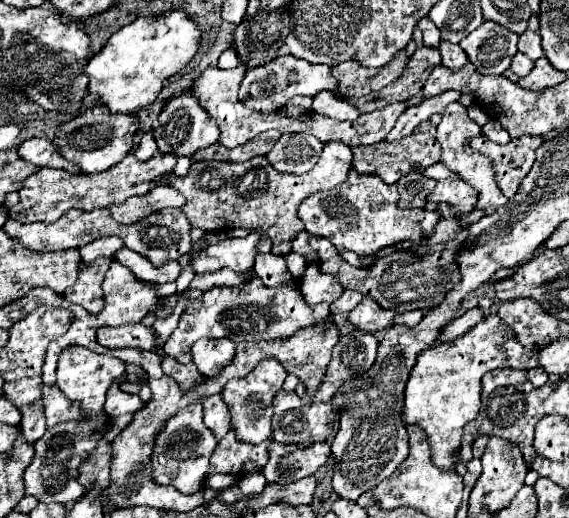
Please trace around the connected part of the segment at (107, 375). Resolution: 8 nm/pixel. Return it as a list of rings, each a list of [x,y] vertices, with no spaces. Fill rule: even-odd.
[[[69,346],[63,350],[57,362],[57,386],[59,390],[79,404],[83,418],[75,422],[61,422],[47,432],[33,444],[35,456],[29,468],[23,474],[25,480],[25,494],[35,496],[39,502],[77,502],[83,496],[83,486],[79,486],[79,466],[87,462],[91,450],[95,450],[99,438],[105,436],[107,430],[107,414],[103,410],[105,392],[115,378],[125,372],[125,364],[119,358],[111,358],[105,354],[97,354],[83,346]]]

